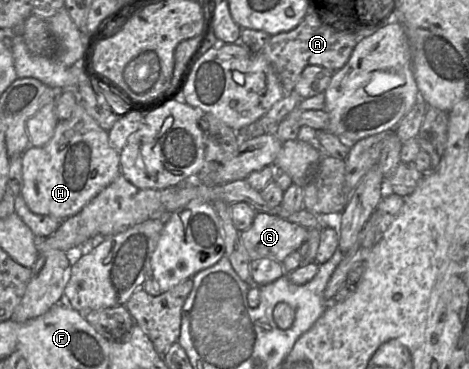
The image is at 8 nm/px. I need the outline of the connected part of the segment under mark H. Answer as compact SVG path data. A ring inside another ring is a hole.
M79 101L69 119L58 121L53 137L45 146L29 146L22 154L20 194L33 213L65 220L79 213L121 174L119 152L111 145L108 131L98 125Z

